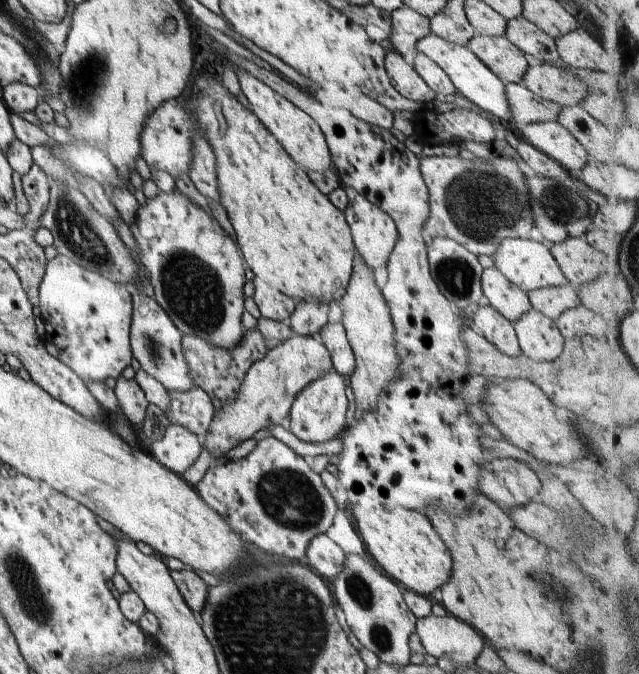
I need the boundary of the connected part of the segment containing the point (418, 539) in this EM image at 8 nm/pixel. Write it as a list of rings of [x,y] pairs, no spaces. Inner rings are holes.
[[[396,508],[394,512],[386,514],[386,518],[388,520],[376,516],[372,518],[370,514],[370,524],[356,524],[368,555],[395,582],[402,582],[406,588],[423,596],[432,594],[451,575],[453,562],[448,547],[432,528],[430,520],[418,511]],[[372,520],[376,524],[382,522],[382,526],[374,526]]]

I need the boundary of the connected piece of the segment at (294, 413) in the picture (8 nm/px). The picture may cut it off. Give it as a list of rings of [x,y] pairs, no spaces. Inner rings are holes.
[[[335,370],[330,371],[312,381],[296,395],[289,412],[287,427],[304,442],[328,442],[338,438],[346,430],[347,408],[348,398],[344,379]]]

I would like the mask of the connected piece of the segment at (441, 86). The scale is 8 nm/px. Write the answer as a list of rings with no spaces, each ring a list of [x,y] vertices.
[[[417,52],[413,67],[439,98],[450,100],[456,95],[455,86],[448,75],[425,54]]]

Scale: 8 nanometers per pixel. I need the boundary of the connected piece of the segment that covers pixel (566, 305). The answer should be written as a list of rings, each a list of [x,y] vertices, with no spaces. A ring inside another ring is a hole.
[[[570,285],[528,291],[534,309],[555,321],[565,310],[581,305],[577,289]]]

